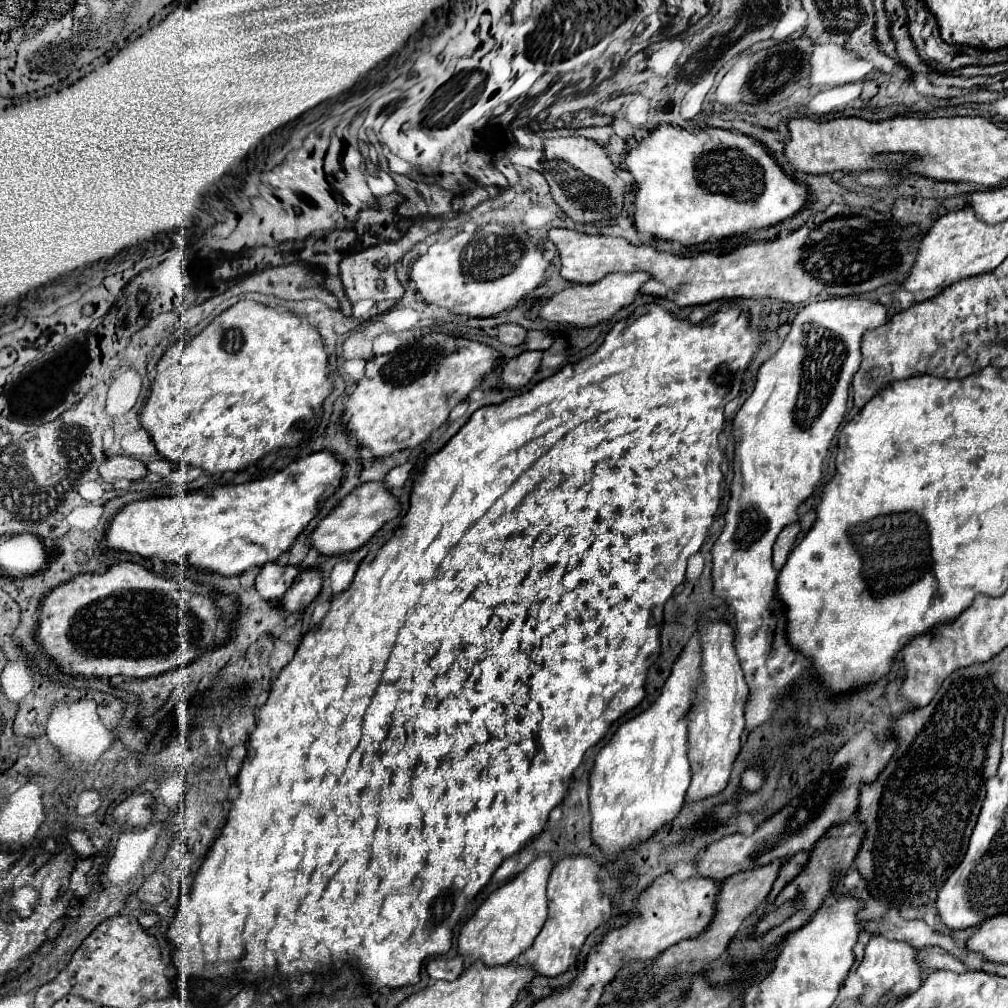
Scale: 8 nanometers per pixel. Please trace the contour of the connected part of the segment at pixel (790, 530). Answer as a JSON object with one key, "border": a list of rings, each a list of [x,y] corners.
{"border":[[[789,525],[779,533],[779,537],[773,545],[773,567],[775,569],[781,569],[785,565],[791,549],[793,549],[797,533],[799,533],[799,525]]]}

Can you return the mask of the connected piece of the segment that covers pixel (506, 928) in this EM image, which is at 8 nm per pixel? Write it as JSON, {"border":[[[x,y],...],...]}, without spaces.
{"border":[[[541,855],[523,873],[493,891],[475,911],[473,927],[467,925],[461,929],[457,941],[459,955],[469,963],[483,961],[487,967],[497,967],[513,963],[525,949],[529,949],[547,921],[545,885],[551,869],[553,861],[547,855]]]}

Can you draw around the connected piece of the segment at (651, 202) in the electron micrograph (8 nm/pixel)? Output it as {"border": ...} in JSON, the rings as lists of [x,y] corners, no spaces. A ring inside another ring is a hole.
{"border":[[[659,125],[647,139],[627,153],[623,165],[633,175],[633,227],[639,233],[649,233],[665,241],[679,241],[683,245],[721,241],[751,229],[777,225],[783,219],[793,217],[809,201],[807,189],[793,177],[785,175],[761,143],[747,135],[715,127],[691,133],[675,125]]]}

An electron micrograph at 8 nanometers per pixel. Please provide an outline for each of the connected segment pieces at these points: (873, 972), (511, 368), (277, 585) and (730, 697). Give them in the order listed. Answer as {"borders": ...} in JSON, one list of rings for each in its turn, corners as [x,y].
{"borders":[[[[871,935],[865,947],[865,957],[857,967],[857,975],[865,983],[865,989],[861,993],[863,1005],[879,1005],[891,999],[905,997],[907,993],[919,989],[919,985],[923,983],[923,961],[919,959],[919,947],[907,941],[887,939],[883,935]]],[[[525,351],[517,355],[515,359],[509,359],[503,363],[499,373],[499,387],[497,389],[519,389],[529,383],[533,373],[537,371],[541,361],[539,351]]],[[[267,563],[261,567],[261,571],[255,579],[255,589],[263,599],[277,603],[283,597],[283,593],[291,587],[297,573],[299,573],[299,569],[293,565]]],[[[719,619],[711,623],[701,637],[703,661],[701,661],[701,689],[693,699],[689,715],[689,761],[693,771],[693,781],[687,789],[687,801],[699,801],[709,795],[717,795],[725,789],[733,761],[741,749],[741,733],[745,729],[743,701],[747,697],[747,685],[743,681],[743,671],[733,649],[733,627]]]]}

